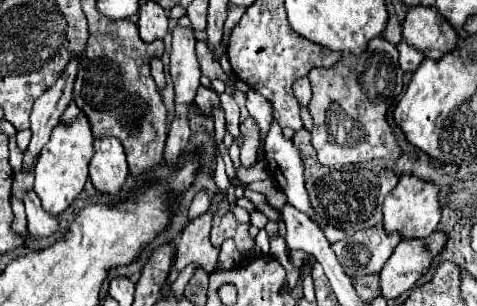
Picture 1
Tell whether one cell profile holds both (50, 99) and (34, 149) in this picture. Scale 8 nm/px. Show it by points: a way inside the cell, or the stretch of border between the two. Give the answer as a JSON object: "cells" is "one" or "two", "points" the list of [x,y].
{"cells":"one","points":[[42,128]]}

